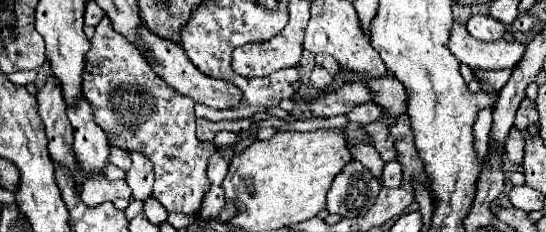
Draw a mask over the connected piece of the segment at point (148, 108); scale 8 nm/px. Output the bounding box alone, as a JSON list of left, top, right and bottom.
[82,17,216,215]

